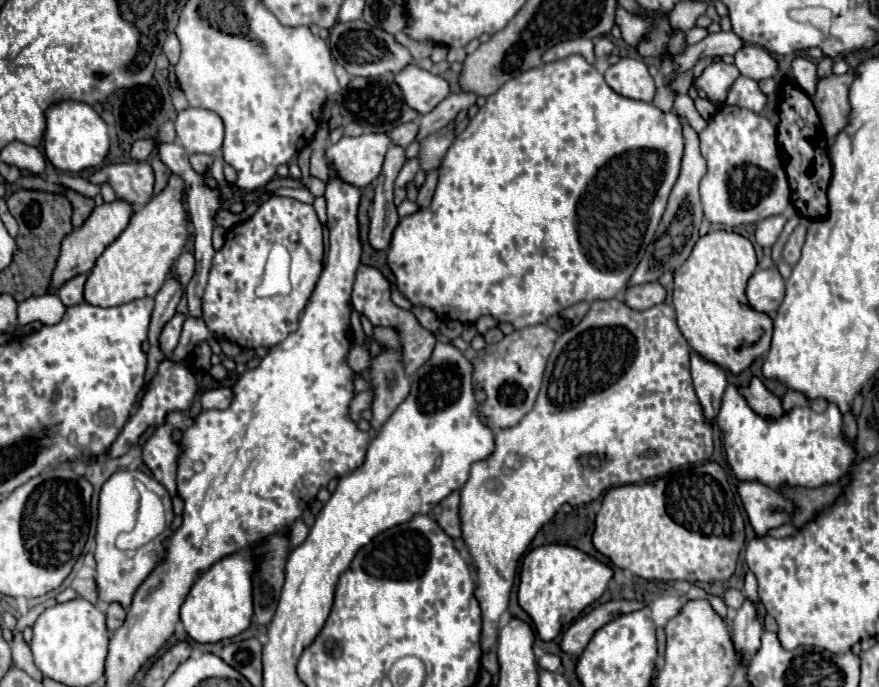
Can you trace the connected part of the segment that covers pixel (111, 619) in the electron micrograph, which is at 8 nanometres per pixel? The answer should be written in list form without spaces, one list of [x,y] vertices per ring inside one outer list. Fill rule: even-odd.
[[[116,603],[108,605],[108,609],[106,609],[106,627],[108,627],[110,631],[118,629],[118,627],[124,623],[124,619],[126,619],[126,609],[122,609],[122,607],[116,605]]]

